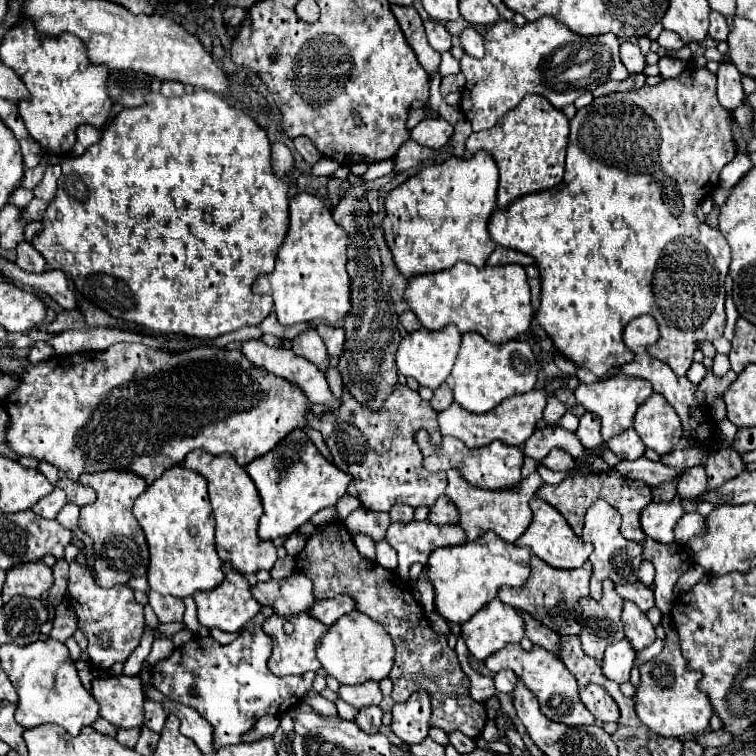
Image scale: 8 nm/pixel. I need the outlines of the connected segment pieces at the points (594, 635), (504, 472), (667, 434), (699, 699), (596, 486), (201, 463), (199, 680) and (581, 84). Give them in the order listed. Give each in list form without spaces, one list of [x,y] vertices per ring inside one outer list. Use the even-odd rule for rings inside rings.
[[[603,581],[603,597],[599,601],[581,597],[581,645],[589,657],[603,659],[607,645],[625,639],[621,625],[621,603],[613,581]]]
[[[425,429],[417,431],[417,445],[423,453],[423,467],[427,471],[447,471],[451,467],[457,467],[463,477],[481,489],[507,489],[507,487],[515,487],[521,481],[521,465],[523,465],[523,455],[519,447],[507,447],[505,443],[499,440],[493,441],[490,445],[479,447],[479,449],[469,449],[465,447],[459,439],[455,437],[443,437],[441,445],[433,445],[429,433],[425,433]]]
[[[653,393],[643,405],[639,405],[633,427],[645,447],[659,455],[669,453],[681,437],[681,419],[661,393]]]
[[[665,619],[663,627],[667,629],[665,649],[655,659],[639,667],[641,683],[635,693],[635,711],[637,711],[637,717],[657,735],[677,737],[677,739],[693,737],[693,735],[703,733],[709,727],[713,707],[709,699],[697,689],[697,681],[703,677],[703,673],[687,669],[687,661],[681,655],[679,637],[673,625],[667,623]]]
[[[553,451],[549,453],[549,457],[545,457],[541,461],[547,469],[551,471],[561,471],[561,473],[567,473],[569,477],[563,479],[559,485],[547,485],[543,483],[539,489],[537,489],[537,497],[547,501],[549,505],[553,505],[565,519],[567,523],[571,525],[571,529],[581,535],[581,529],[583,529],[583,519],[585,519],[585,511],[587,507],[591,505],[591,501],[595,501],[595,497],[601,497],[605,501],[609,501],[615,509],[619,509],[623,521],[621,521],[621,533],[627,537],[627,539],[633,539],[633,541],[643,541],[645,539],[645,533],[641,531],[641,525],[639,525],[639,513],[643,511],[643,507],[647,507],[651,503],[651,487],[643,481],[637,481],[637,479],[627,479],[627,477],[621,477],[621,473],[613,469],[609,469],[609,473],[583,473],[583,475],[573,475],[575,473],[575,459],[567,453],[561,453],[561,451]]]
[[[191,451],[185,461],[185,467],[195,469],[207,479],[209,485],[209,497],[213,505],[213,515],[217,521],[215,527],[215,543],[217,553],[223,561],[231,561],[239,573],[257,573],[257,571],[271,571],[277,561],[277,547],[273,541],[261,541],[257,535],[257,525],[263,515],[261,497],[257,493],[257,487],[253,479],[247,475],[247,471],[237,465],[237,461],[231,455],[211,455],[207,451]]]
[[[249,623],[245,625],[245,629],[239,633],[239,637],[229,643],[229,645],[221,645],[217,643],[211,635],[209,637],[193,637],[191,641],[183,643],[181,647],[175,647],[173,655],[155,663],[151,669],[151,681],[155,685],[155,689],[159,689],[163,695],[171,697],[177,703],[183,703],[187,707],[193,707],[199,711],[201,717],[205,717],[213,729],[215,729],[215,747],[225,747],[225,745],[233,745],[241,741],[241,735],[247,733],[259,717],[263,715],[281,715],[285,711],[289,711],[291,707],[295,707],[309,691],[311,691],[311,683],[315,679],[315,673],[305,673],[305,675],[295,675],[295,677],[277,677],[273,673],[269,673],[267,667],[269,661],[269,637],[263,631],[261,625],[257,623]],[[195,683],[197,687],[197,697],[193,697],[189,693],[189,687]]]
[[[549,15],[523,27],[499,19],[485,33],[485,57],[475,59],[465,53],[461,57],[461,71],[467,79],[461,95],[461,111],[473,123],[473,131],[491,129],[527,93],[543,95],[553,107],[563,109],[597,85],[609,79],[621,81],[629,75],[619,59],[619,39],[613,33],[581,37]]]

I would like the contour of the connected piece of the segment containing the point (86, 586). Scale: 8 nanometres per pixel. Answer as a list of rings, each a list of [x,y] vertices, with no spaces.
[[[75,561],[69,565],[69,603],[79,617],[79,629],[83,629],[89,639],[87,651],[91,663],[101,669],[111,669],[115,663],[125,663],[127,657],[137,649],[145,629],[143,605],[135,601],[133,591],[127,585],[101,589],[87,567],[81,567]]]

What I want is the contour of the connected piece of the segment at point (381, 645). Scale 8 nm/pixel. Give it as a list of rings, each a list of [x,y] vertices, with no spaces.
[[[361,611],[343,615],[317,643],[317,659],[321,661],[327,675],[335,677],[341,685],[357,685],[365,681],[381,681],[393,667],[395,647],[383,625],[373,621]]]

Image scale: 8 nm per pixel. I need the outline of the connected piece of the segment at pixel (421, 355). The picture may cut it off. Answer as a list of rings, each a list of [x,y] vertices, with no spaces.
[[[447,325],[445,329],[439,331],[429,331],[429,329],[413,331],[403,337],[397,349],[397,371],[405,377],[413,377],[421,387],[429,387],[435,391],[449,377],[459,343],[461,343],[461,333],[455,325]]]

